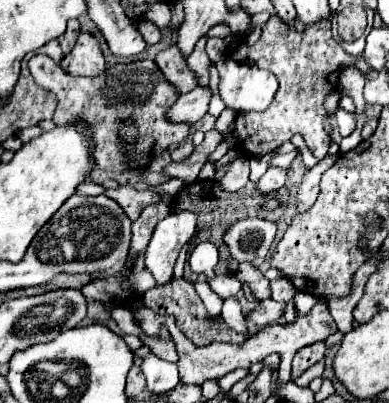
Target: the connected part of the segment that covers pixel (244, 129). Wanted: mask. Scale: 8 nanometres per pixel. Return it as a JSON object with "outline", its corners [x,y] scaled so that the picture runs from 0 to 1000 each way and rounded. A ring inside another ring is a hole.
{"outline":[[[710,40],[674,65],[674,94],[658,114],[638,119],[632,109],[612,109],[591,124],[591,139],[627,159],[658,159],[663,169],[694,174],[715,203],[715,233],[699,263],[679,278],[622,278],[607,293],[602,323],[612,328],[612,372],[643,387],[674,387],[699,377],[725,352],[740,352],[756,333],[776,333],[787,362],[812,392],[833,392],[843,382],[848,342],[833,328],[828,293],[838,283],[828,253],[843,228],[869,218],[869,189],[884,164],[915,159],[905,139],[884,129],[884,119],[853,94],[848,50],[807,65],[787,65],[787,84],[766,84],[756,69],[730,65],[730,55]]]}

